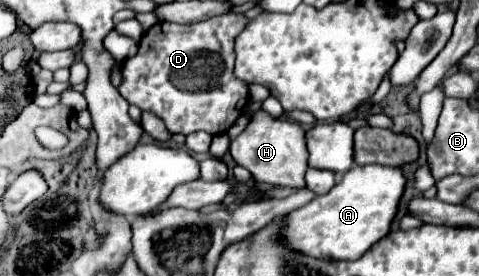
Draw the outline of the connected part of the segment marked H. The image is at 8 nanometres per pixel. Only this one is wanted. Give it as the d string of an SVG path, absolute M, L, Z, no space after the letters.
M263 109L251 115L245 131L231 141L229 147L233 159L247 167L255 181L281 185L281 187L305 187L305 171L307 171L307 143L305 129L289 119L275 119Z

